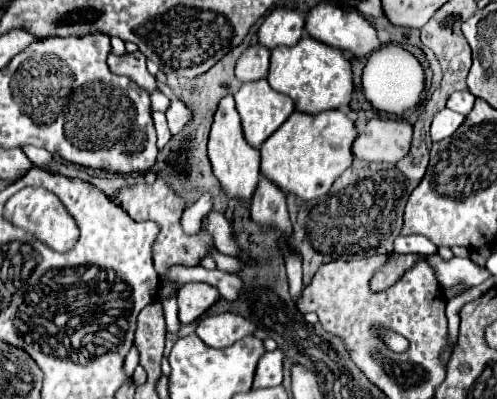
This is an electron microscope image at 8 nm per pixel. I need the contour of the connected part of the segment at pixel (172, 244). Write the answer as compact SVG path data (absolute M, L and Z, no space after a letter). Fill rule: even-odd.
M157 178L153 184L141 182L141 184L133 184L133 186L119 188L119 190L115 192L113 200L115 200L119 206L123 206L123 210L125 210L133 220L137 220L137 222L155 220L155 222L161 226L161 234L159 234L159 238L157 238L157 242L155 242L155 270L159 272L159 280L161 280L161 282L159 282L159 302L163 302L165 298L173 298L175 292L177 292L177 288L179 288L179 284L175 284L175 282L171 282L171 280L167 278L167 270L169 270L171 266L177 266L177 264L195 266L195 264L199 264L205 256L209 256L209 250L211 250L211 248L215 248L215 246L213 246L213 238L205 232L207 220L205 220L205 218L201 220L201 230L199 230L197 234L191 236L191 234L183 232L183 228L181 228L181 214L183 214L183 210L185 210L185 200L175 192L175 188L173 188L169 182L165 182L165 180L161 180L161 178Z

